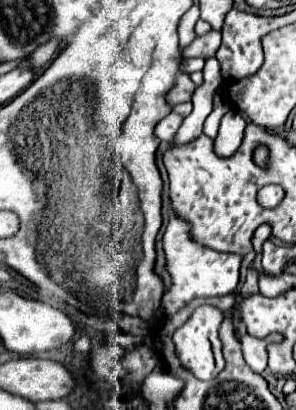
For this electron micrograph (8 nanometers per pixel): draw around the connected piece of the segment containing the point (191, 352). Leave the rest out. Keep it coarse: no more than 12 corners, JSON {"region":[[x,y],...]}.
{"region":[[200,306],[174,332],[180,364],[198,380],[222,370],[222,312]]}

